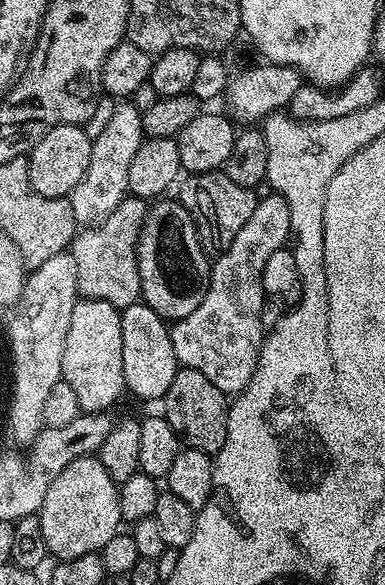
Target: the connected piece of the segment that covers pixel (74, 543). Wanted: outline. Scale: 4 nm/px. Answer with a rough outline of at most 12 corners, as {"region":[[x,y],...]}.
{"region":[[98,457],[72,461],[37,512],[55,560],[101,553],[124,520]]}

